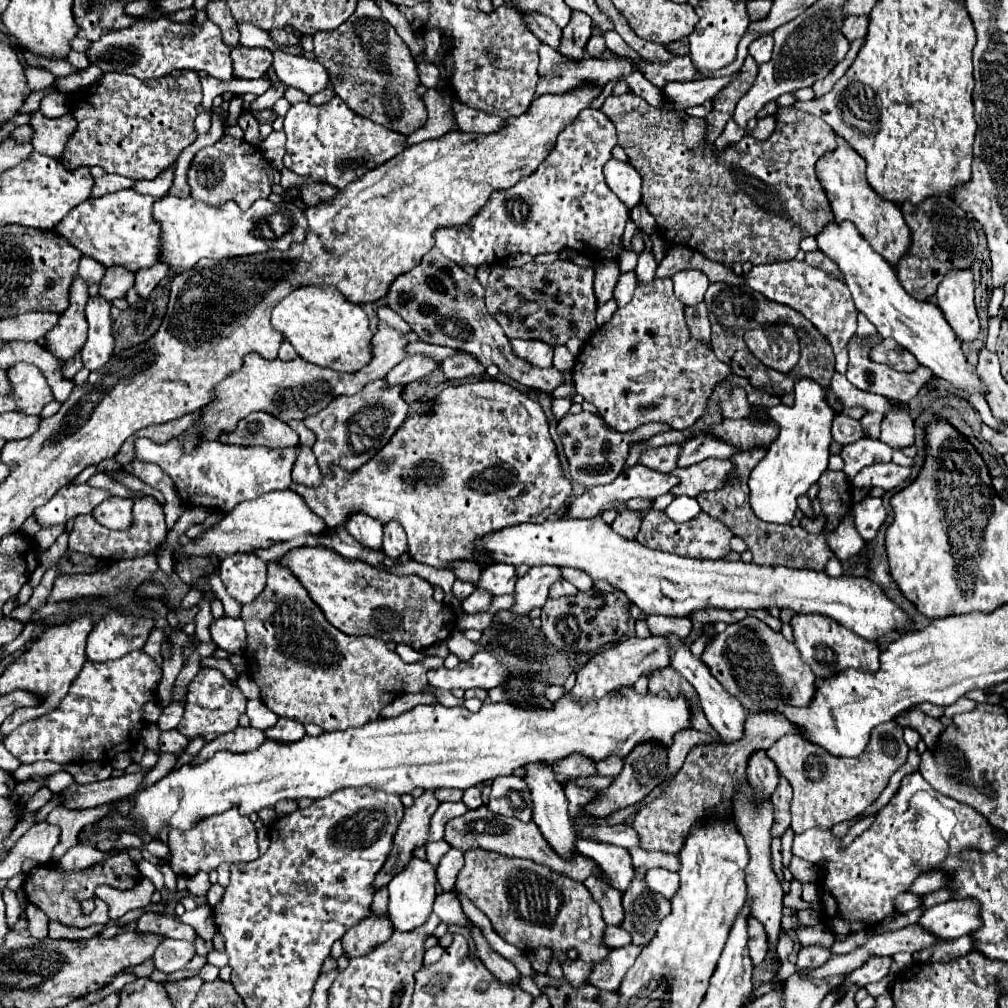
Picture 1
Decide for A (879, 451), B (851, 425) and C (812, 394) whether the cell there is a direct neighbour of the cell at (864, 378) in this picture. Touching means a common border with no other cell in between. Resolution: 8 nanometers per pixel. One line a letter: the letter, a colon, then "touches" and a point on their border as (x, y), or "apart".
A: apart
B: apart
C: apart

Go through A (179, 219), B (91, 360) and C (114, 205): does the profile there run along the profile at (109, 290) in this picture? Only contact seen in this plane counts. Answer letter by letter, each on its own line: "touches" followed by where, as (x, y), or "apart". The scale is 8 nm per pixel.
A: apart
B: touches (105, 298)
C: touches (121, 265)

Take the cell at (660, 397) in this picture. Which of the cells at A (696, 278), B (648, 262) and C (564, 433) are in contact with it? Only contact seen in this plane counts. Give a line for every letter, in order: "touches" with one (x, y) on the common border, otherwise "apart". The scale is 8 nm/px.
A: touches (675, 295)
B: touches (646, 283)
C: touches (641, 425)

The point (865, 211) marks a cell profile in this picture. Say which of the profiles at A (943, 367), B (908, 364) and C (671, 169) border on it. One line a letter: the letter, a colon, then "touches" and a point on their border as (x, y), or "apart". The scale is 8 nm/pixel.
A: touches (866, 241)
B: apart
C: touches (817, 175)

